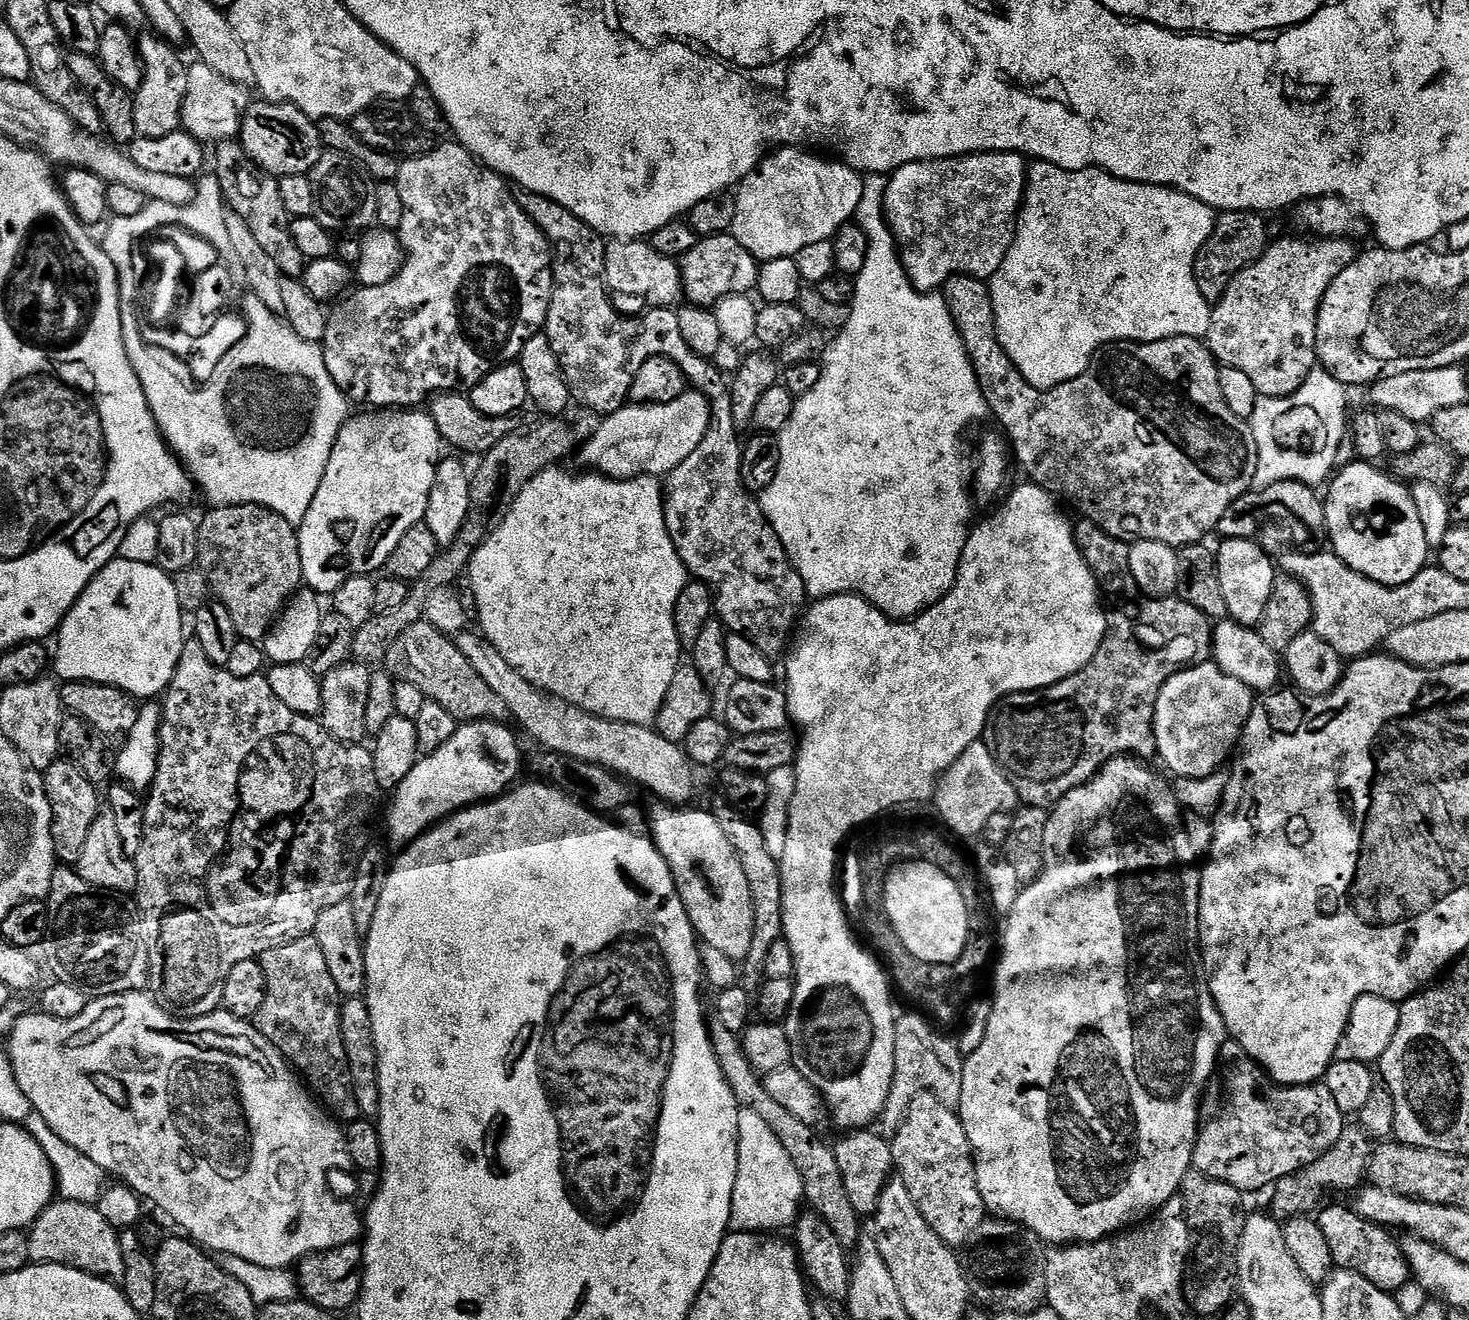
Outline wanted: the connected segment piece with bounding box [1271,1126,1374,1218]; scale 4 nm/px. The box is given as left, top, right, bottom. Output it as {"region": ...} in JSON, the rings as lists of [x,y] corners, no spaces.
{"region":[[[1359,1126],[1345,1127],[1338,1142],[1334,1142],[1334,1146],[1330,1146],[1330,1150],[1326,1150],[1326,1154],[1322,1154],[1322,1158],[1318,1158],[1313,1164],[1306,1166],[1303,1172],[1296,1172],[1292,1176],[1276,1181],[1274,1185],[1276,1193],[1272,1196],[1273,1210],[1271,1209],[1271,1211],[1280,1218],[1308,1216],[1321,1207],[1320,1199],[1327,1192],[1336,1192],[1343,1184],[1353,1190],[1359,1189],[1365,1183],[1373,1147],[1373,1138]]]}

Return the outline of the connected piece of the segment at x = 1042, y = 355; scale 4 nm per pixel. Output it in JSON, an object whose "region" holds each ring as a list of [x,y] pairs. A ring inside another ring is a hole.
{"region":[[[1033,163],[1028,169],[1028,182],[1018,217],[1016,237],[1012,239],[1012,245],[1002,266],[990,281],[992,309],[996,311],[994,332],[1001,348],[1012,359],[1012,364],[1019,370],[1022,379],[1032,388],[1041,390],[1056,388],[1059,384],[1070,382],[1081,376],[1083,372],[1087,372],[1088,365],[1093,363],[1095,357],[1092,355],[1100,347],[1103,349],[1105,346],[1115,345],[1122,340],[1149,344],[1155,340],[1165,340],[1175,336],[1207,337],[1212,321],[1213,305],[1202,294],[1196,281],[1196,255],[1202,250],[1205,242],[1211,238],[1217,215],[1217,209],[1204,204],[1198,198],[1179,192],[1176,188],[1120,180],[1117,176],[1111,176],[1103,168],[1083,168],[1077,172],[1071,172],[1053,164]]]}

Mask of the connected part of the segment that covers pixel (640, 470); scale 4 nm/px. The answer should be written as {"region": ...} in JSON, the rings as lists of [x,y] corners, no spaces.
{"region":[[[686,390],[670,402],[661,404],[629,403],[627,406],[620,407],[617,412],[607,413],[601,420],[604,421],[597,426],[596,433],[585,444],[583,441],[578,452],[581,462],[588,467],[585,469],[606,476],[609,480],[632,480],[635,476],[664,478],[675,468],[682,466],[682,462],[686,462],[686,458],[690,458],[690,454],[694,454],[694,450],[698,450],[702,438],[708,433],[710,427],[710,405],[700,392]]]}

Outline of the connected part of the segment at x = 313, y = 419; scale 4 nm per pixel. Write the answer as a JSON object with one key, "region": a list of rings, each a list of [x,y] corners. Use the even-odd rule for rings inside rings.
{"region":[[[266,305],[260,307],[260,316],[254,316],[254,330],[252,336],[240,346],[240,348],[226,348],[216,364],[212,366],[208,376],[176,376],[178,370],[184,370],[178,366],[171,358],[186,358],[186,354],[178,356],[172,355],[164,358],[157,366],[156,372],[160,375],[161,384],[147,385],[148,405],[152,411],[153,418],[160,425],[160,431],[166,437],[166,443],[177,457],[182,461],[185,469],[190,473],[195,487],[204,491],[204,496],[208,500],[213,500],[213,505],[221,504],[257,504],[259,508],[268,508],[271,512],[276,512],[281,518],[288,521],[293,526],[299,526],[306,518],[310,510],[310,502],[314,502],[316,487],[320,485],[320,480],[326,474],[326,466],[330,462],[330,454],[336,445],[336,439],[340,433],[340,427],[350,418],[350,401],[343,392],[340,391],[331,374],[328,373],[326,358],[323,347],[319,343],[303,341],[298,334],[292,332],[288,324],[277,313],[271,312]]]}

